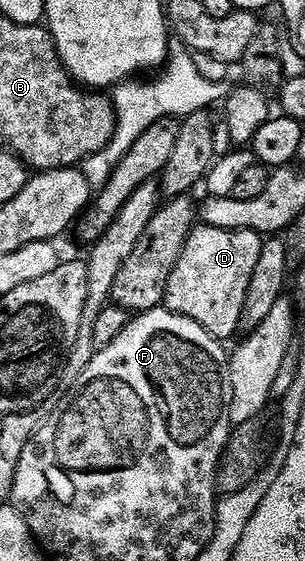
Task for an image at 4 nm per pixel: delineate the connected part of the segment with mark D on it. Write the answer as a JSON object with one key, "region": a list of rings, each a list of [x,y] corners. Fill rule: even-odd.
{"region":[[[204,224],[192,230],[167,285],[166,309],[201,324],[205,332],[220,340],[240,333],[250,281],[255,278],[264,245],[264,235],[251,230],[227,231]]]}

